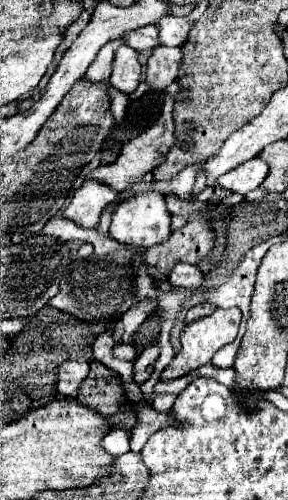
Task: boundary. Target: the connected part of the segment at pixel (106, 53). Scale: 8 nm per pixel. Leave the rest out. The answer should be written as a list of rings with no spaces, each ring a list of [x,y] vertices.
[[[117,38],[117,40],[107,42],[107,44],[99,50],[95,62],[89,66],[85,78],[91,80],[91,82],[107,80],[107,78],[111,76],[111,64],[113,64],[113,60],[115,60],[115,50],[117,50],[121,44],[125,44],[125,38]]]

